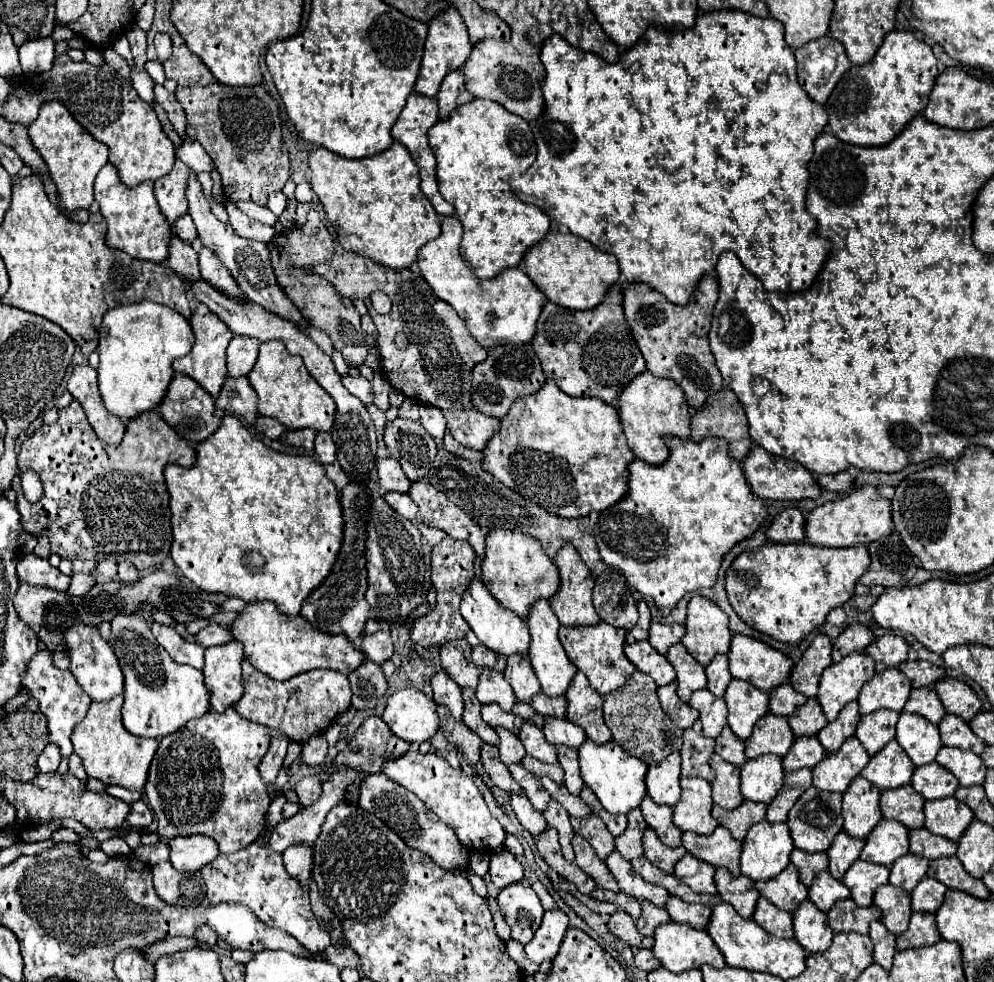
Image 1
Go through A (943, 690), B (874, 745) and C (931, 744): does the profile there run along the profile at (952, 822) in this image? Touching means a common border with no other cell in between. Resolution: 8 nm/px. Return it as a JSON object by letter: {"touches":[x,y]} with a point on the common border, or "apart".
{"A":"apart","B":"apart","C":"apart"}

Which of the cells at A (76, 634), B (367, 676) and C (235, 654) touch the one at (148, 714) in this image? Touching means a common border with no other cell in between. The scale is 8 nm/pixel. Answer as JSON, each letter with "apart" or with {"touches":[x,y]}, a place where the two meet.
{"A":{"touches":[118,664]},"B":"apart","C":{"touches":[206,688]}}

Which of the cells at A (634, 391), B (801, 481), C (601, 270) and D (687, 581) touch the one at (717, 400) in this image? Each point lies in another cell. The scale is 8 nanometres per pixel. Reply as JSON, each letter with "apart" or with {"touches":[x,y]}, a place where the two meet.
{"A":{"touches":[689,424]},"B":{"touches":[747,454]},"C":"apart","D":{"touches":[718,438]}}

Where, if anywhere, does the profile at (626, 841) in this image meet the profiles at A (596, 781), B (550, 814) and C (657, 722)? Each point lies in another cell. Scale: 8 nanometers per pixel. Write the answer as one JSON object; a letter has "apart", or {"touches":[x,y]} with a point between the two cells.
{"A":{"touches":[631,810]},"B":"apart","C":"apart"}

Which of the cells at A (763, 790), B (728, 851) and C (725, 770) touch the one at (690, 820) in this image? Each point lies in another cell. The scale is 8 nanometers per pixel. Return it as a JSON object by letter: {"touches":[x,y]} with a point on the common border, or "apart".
{"A":"apart","B":{"touches":[701,834]},"C":{"touches":[711,794]}}

